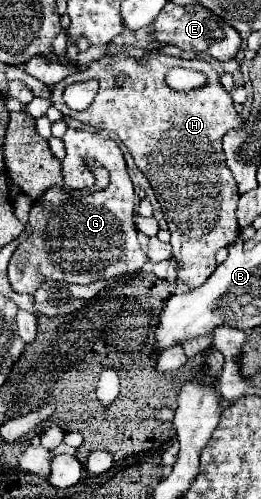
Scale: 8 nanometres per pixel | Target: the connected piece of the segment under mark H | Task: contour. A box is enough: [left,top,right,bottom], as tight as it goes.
[51,50,245,288]

